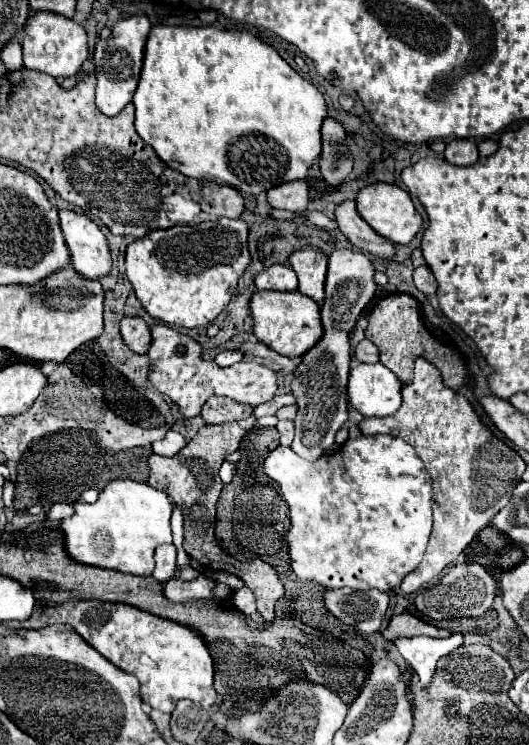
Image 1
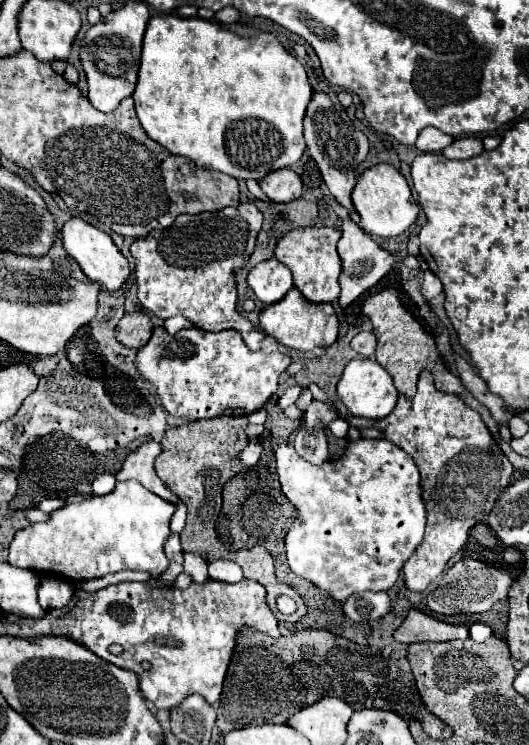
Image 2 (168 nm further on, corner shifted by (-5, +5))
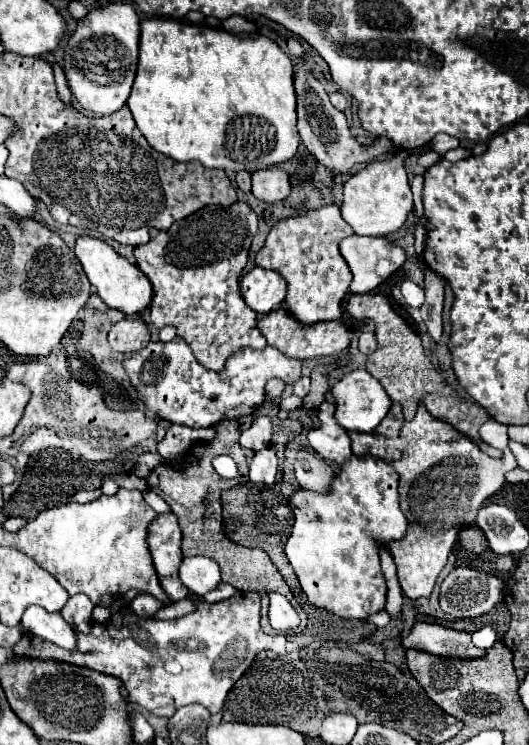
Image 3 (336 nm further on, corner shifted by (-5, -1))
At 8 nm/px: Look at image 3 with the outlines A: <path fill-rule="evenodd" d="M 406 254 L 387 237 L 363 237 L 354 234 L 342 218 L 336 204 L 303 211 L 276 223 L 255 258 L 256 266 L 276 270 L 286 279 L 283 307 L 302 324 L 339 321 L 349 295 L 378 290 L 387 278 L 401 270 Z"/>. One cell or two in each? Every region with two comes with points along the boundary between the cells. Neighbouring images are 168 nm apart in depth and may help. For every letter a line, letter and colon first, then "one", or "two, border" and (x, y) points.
A: two, border (353, 234), (347, 235), (337, 244), (338, 251), (352, 276), (347, 287), (349, 294)

